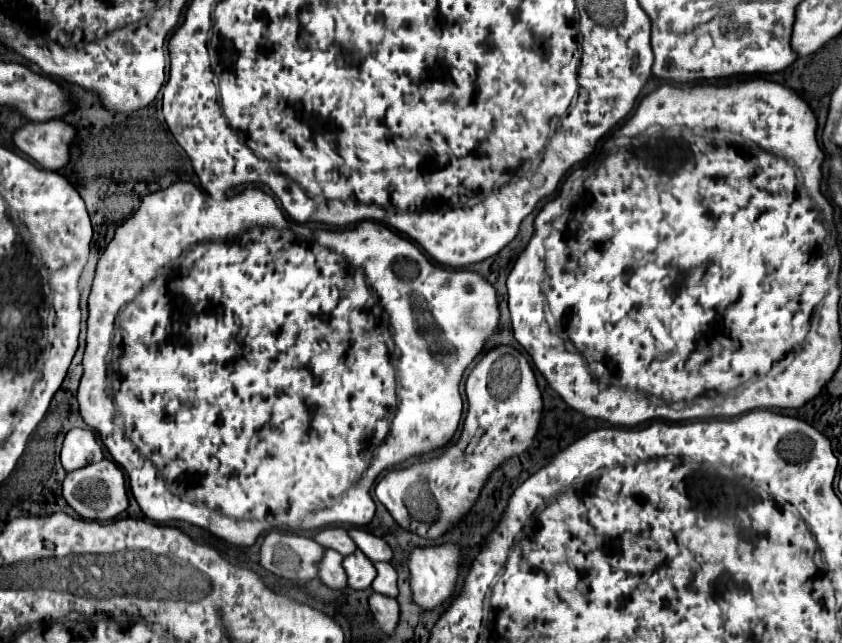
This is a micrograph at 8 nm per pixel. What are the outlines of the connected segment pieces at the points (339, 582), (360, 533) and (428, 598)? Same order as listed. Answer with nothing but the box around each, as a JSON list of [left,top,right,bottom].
[[320,549,348,589],[348,527,392,563],[408,545,462,609]]

